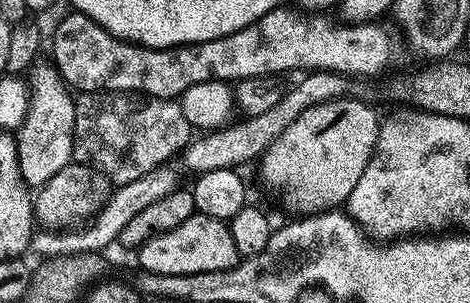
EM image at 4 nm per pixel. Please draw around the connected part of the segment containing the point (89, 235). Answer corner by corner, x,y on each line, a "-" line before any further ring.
166,164
147,172
147,176
139,176
139,180
131,180
127,184
117,186
107,199
106,204
84,228
66,229
54,232
42,229
34,233
31,243
32,253
41,254
42,259
58,258
61,254
92,254
104,251
104,246
116,243
123,232
123,224
128,224
143,208
155,204
155,200
163,200
163,196
171,196
179,188
177,170
173,164

